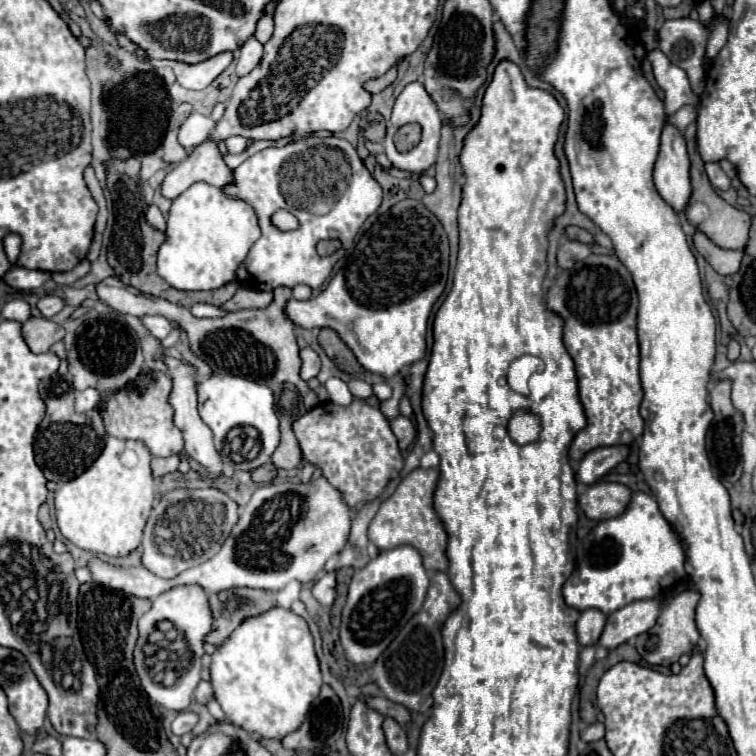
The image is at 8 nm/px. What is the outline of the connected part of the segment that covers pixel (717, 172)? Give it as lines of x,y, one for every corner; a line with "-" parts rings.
706,163
706,173
710,183
720,189
720,191
728,191
730,189
730,179
726,177
726,173
720,169
718,163

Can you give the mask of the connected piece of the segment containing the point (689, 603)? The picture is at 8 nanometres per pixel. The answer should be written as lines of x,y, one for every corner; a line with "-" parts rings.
684,591
676,595
666,607
662,607
662,613
654,629
636,637
636,649
644,661
648,661
650,665
672,665
680,659
682,653
694,651
698,643
698,629
694,621
694,609
698,605
698,599
700,599
698,591

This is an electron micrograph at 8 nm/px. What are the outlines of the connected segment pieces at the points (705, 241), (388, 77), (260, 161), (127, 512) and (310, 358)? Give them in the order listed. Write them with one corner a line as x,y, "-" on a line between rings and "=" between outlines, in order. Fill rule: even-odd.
696,231
696,235
694,235
694,247
720,275
732,275
740,269
744,251
722,251
700,231
=
392,67
388,73
384,73
382,77
376,77
376,79
370,79
370,81
366,81
364,83
364,89
366,91
370,91
372,95
376,95
376,93
380,93
380,91
384,91
392,81
396,79
396,67
=
308,137
284,147
258,151
234,169
234,181
224,185
224,193
246,201
258,215
262,237
252,245
236,271
238,283
256,291
274,291
282,285
296,287
300,283
320,289
332,275
338,257
320,257
316,243
322,239
340,239
348,247
362,223
382,203
382,187
364,167
356,149
338,137
-
278,209
290,211
300,223
298,229
276,229
272,215
=
106,439
106,447
94,465
56,489
56,517
60,533
74,545
108,557
128,557
138,549
146,519
152,511
156,481
150,469
150,451
142,441
=
306,347
306,349
302,349
302,351
300,351
300,357
302,357
300,377
302,377
304,381
314,379
314,377
318,375
318,371
320,371
320,357
318,357
318,353
316,353
314,349

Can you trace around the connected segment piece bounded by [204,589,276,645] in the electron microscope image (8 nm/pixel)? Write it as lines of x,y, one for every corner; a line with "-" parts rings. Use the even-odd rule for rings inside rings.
228,589
220,593
212,593
208,597
212,609
212,631
204,637
206,643
218,645
224,641
236,627
242,617
250,617
250,613
262,613
262,609
270,609
276,605
272,591
262,589

